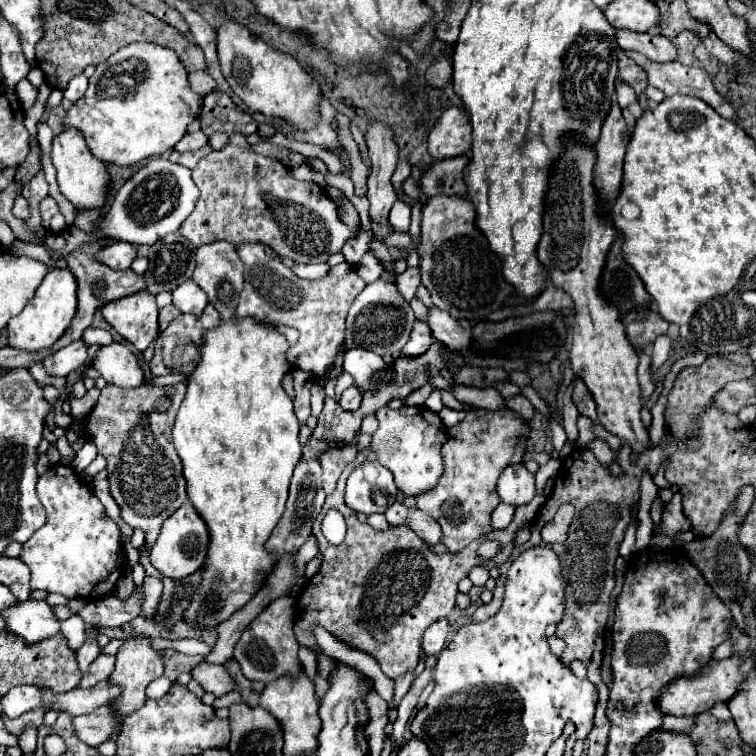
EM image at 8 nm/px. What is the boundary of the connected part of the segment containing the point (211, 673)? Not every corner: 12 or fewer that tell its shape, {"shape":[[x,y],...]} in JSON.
{"shape":[[201,662],[191,676],[217,698],[239,688],[225,666]]}

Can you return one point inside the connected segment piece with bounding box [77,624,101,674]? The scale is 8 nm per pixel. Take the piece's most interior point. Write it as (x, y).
(90, 650)

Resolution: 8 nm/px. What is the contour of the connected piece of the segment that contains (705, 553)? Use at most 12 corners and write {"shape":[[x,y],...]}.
{"shape":[[743,487],[711,538],[683,546],[723,602],[741,600],[751,570],[737,532],[754,495]]}

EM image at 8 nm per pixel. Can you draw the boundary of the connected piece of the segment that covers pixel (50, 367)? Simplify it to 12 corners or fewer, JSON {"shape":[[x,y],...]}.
{"shape":[[79,340],[45,358],[49,376],[67,376],[87,358]]}

